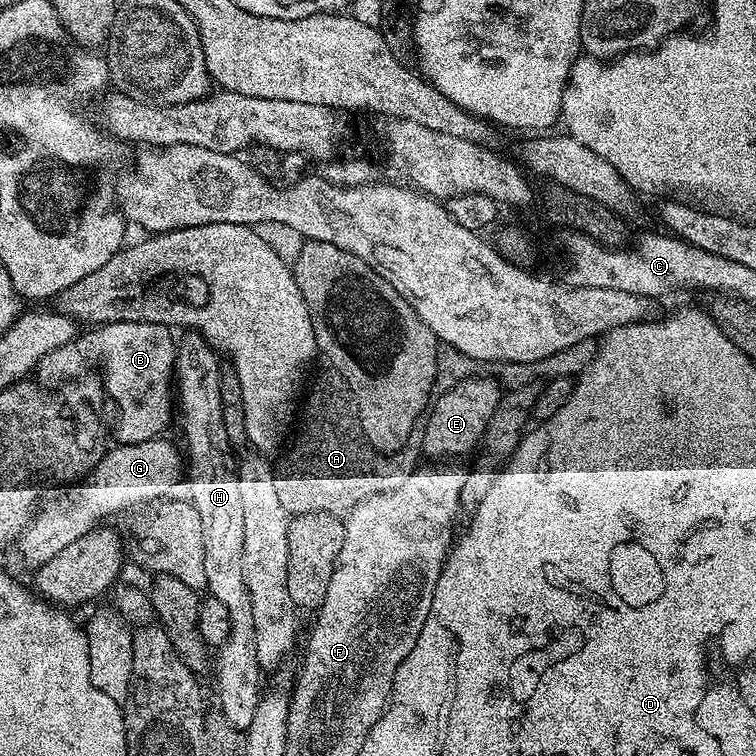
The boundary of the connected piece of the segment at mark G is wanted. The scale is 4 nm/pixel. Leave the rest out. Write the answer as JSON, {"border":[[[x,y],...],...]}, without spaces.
{"border":[[[157,438],[137,444],[117,443],[116,448],[109,447],[86,479],[69,483],[61,491],[65,492],[57,498],[56,505],[46,509],[44,516],[37,515],[24,533],[10,545],[6,561],[8,571],[13,574],[34,574],[46,566],[46,562],[50,562],[58,550],[70,546],[70,542],[78,542],[82,534],[91,532],[101,522],[107,521],[104,520],[107,516],[122,512],[134,504],[148,506],[163,501],[169,495],[167,492],[179,482],[180,467],[184,468],[186,464],[181,449],[179,452],[170,441],[164,439]]]}

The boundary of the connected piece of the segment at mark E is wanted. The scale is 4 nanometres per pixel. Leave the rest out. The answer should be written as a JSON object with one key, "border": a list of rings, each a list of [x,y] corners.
{"border":[[[482,374],[471,375],[453,388],[445,387],[441,396],[439,393],[435,397],[423,425],[422,452],[425,457],[433,456],[436,459],[433,461],[440,462],[443,456],[464,456],[483,441],[486,426],[490,418],[494,418],[494,410],[498,410],[502,395],[501,381],[496,380]]]}

